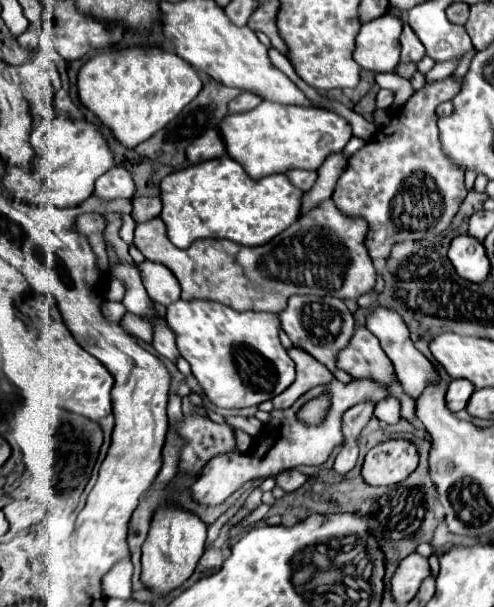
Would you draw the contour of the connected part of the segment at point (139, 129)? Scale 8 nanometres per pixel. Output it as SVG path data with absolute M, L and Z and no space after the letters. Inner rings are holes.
M131 48L121 52L103 52L87 60L77 74L77 92L81 104L91 110L101 124L105 124L115 140L125 148L135 148L137 144L149 140L157 130L165 128L201 90L201 80L191 64L187 64L177 54L163 52L159 48Z

